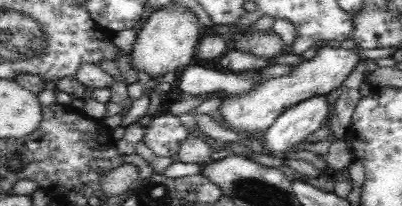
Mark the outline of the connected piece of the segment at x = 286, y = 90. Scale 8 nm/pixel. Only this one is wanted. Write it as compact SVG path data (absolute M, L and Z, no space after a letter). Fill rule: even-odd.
M324 47L314 50L316 54L311 59L300 63L290 75L266 80L259 85L254 85L250 92L237 97L227 94L222 98L218 108L221 119L236 134L243 132L246 137L260 134L272 126L276 118L286 112L287 108L314 96L329 95L332 90L339 89L342 81L354 72L356 63L361 59L354 49L355 47L353 49Z

